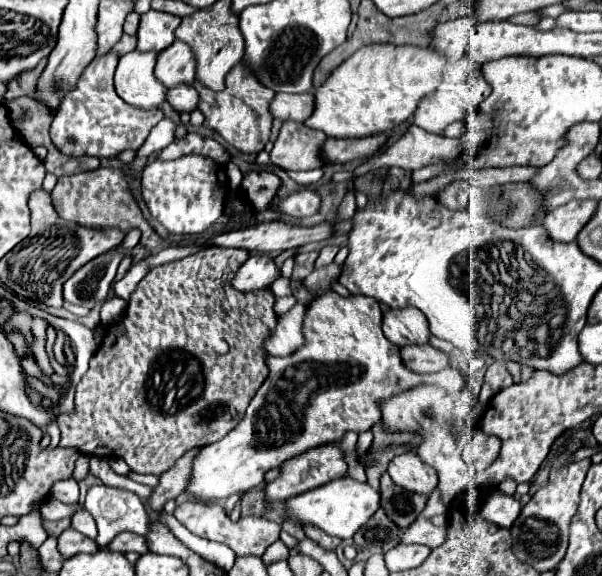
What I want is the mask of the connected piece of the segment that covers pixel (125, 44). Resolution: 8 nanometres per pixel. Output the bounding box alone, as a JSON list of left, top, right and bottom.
[110,34,136,56]

